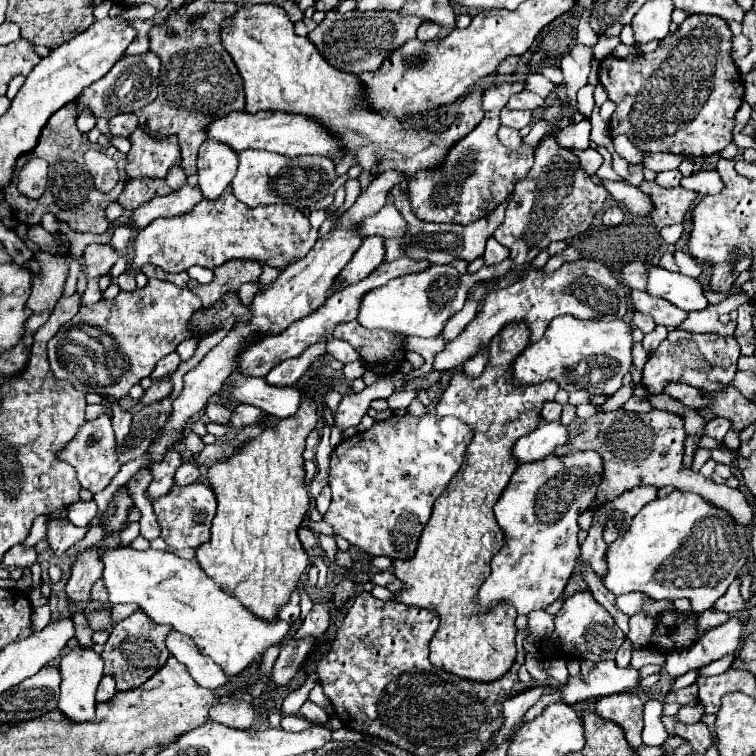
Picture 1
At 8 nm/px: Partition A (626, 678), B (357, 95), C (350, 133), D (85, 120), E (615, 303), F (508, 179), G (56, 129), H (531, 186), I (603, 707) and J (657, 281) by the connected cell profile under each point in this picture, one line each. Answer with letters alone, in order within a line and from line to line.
A
B C
D
E
F
G
H
I
J

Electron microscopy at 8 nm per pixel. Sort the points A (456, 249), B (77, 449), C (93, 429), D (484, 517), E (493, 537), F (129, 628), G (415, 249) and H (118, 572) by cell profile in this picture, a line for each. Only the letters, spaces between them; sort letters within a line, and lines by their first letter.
A G
B C
D E
F
H

